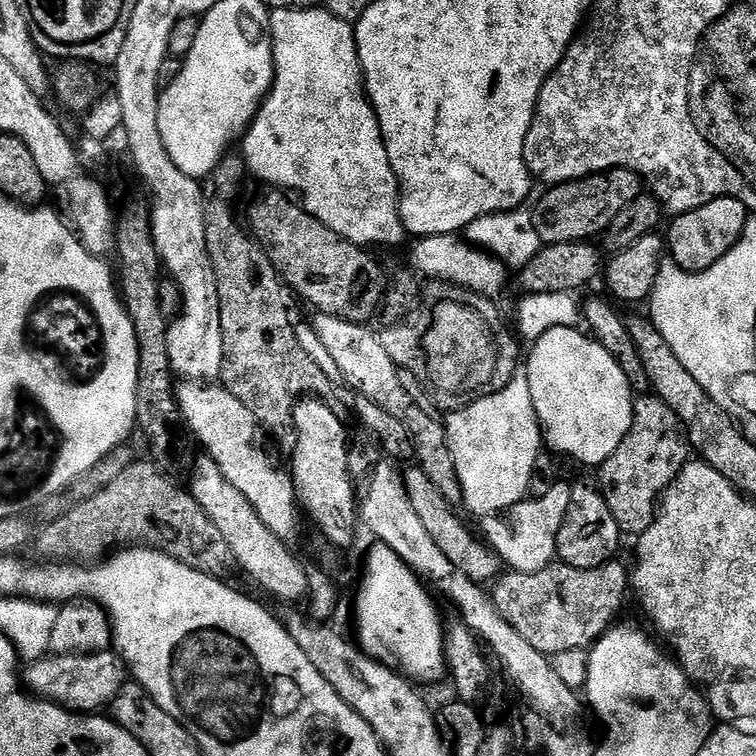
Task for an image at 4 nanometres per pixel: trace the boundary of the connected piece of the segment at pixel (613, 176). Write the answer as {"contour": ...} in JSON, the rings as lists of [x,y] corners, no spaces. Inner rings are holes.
{"contour":[[[611,168],[580,180],[551,185],[545,192],[548,193],[531,209],[541,245],[591,241],[605,232],[625,206],[630,206],[634,198],[642,195],[642,181],[638,174],[630,170]]]}

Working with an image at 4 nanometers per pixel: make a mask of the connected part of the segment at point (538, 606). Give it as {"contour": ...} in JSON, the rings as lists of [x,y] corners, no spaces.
{"contour":[[[553,562],[537,572],[505,571],[491,585],[494,606],[534,646],[551,658],[566,650],[588,650],[617,623],[624,599],[630,596],[630,572],[609,562],[590,570]]]}

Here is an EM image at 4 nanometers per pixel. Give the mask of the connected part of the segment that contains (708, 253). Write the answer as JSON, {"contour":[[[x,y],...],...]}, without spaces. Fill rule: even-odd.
{"contour":[[[723,196],[714,198],[694,210],[684,212],[675,217],[666,235],[666,252],[671,263],[687,272],[701,272],[714,262],[718,262],[736,245],[748,225],[750,213],[747,206],[738,198]]]}

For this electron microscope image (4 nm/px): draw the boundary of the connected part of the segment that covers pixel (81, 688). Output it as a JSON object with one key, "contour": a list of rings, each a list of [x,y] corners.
{"contour":[[[112,650],[90,653],[67,652],[64,656],[49,654],[43,656],[41,660],[31,661],[25,668],[28,669],[25,672],[23,669],[22,684],[31,695],[42,700],[49,700],[51,704],[56,704],[60,708],[67,708],[69,712],[81,714],[96,714],[105,709],[126,682],[126,665]]]}

